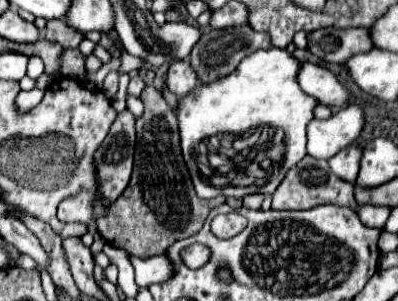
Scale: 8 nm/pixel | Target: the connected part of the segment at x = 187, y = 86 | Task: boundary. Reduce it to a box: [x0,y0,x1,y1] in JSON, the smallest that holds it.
[167,62,197,98]

